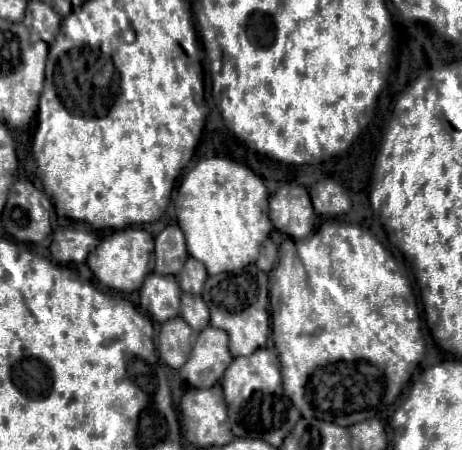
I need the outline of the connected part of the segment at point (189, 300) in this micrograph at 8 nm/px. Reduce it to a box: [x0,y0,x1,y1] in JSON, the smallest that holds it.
[180,294,210,332]

